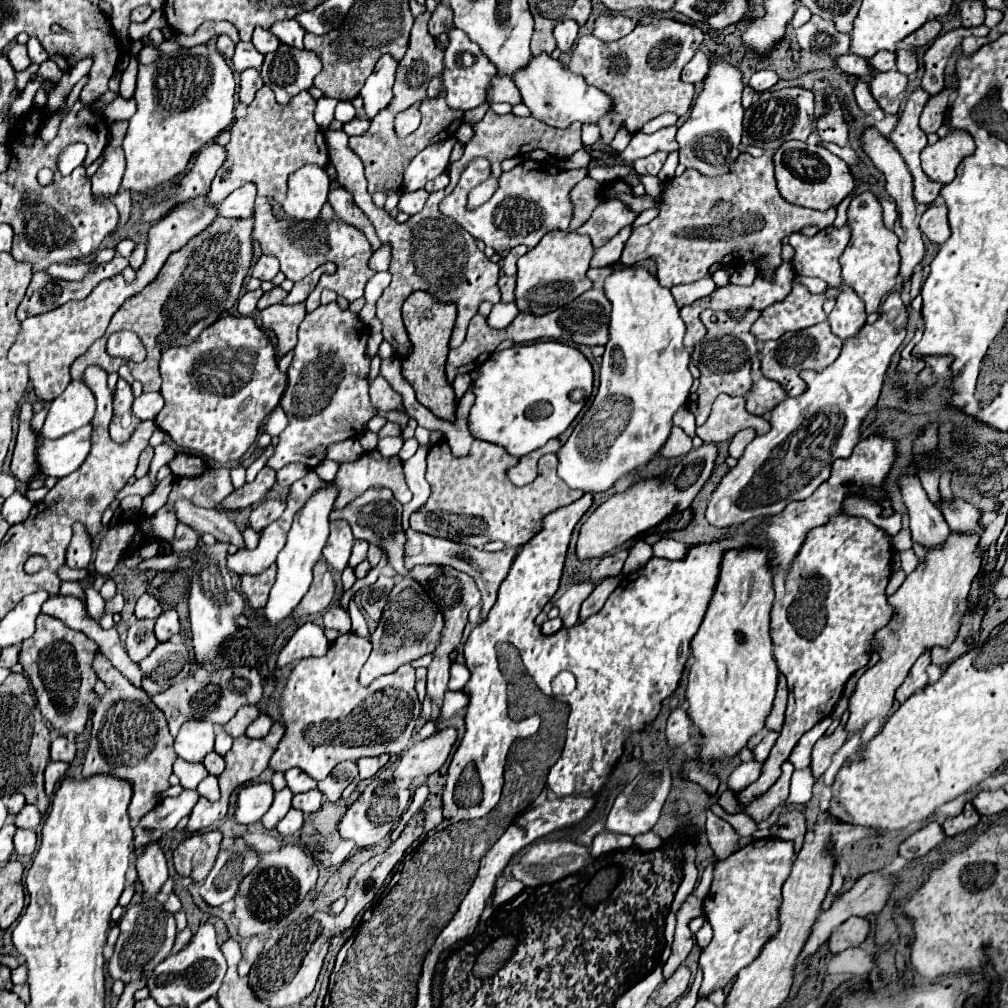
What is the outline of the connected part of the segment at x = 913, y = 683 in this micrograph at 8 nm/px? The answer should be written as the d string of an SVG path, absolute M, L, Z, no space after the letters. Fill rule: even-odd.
M929 653L927 655L921 655L921 659L917 659L917 663L913 665L909 677L905 679L905 683L897 689L897 703L905 703L913 693L917 693L919 689L923 689L927 685L927 665L931 663L931 657Z

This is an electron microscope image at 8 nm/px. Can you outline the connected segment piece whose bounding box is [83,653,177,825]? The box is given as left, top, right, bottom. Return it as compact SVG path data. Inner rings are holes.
M99 653L97 655L97 675L107 683L109 691L101 697L101 703L93 709L93 729L89 741L89 753L83 763L83 777L93 775L113 775L125 779L133 787L133 801L129 805L131 823L135 825L145 811L151 811L161 799L159 795L167 791L169 775L173 773L173 763L177 753L173 749L173 735L169 733L165 715L151 703L149 695L129 683L123 675L115 675L113 665Z

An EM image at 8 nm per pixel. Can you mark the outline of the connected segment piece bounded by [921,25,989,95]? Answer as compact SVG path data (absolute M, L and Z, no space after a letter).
M981 25L981 27L973 27L973 29L955 29L949 31L945 35L939 35L935 39L935 43L931 45L931 49L925 53L923 63L925 63L925 75L921 79L921 87L929 93L929 95L937 95L941 93L941 89L945 89L945 83L939 83L939 77L943 77L945 71L945 63L949 61L949 57L961 47L961 41L969 35L975 37L985 37L989 33L989 27Z

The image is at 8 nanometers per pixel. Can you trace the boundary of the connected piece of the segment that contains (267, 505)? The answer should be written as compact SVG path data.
M265 499L263 503L259 503L249 517L249 525L257 531L265 529L269 523L273 523L275 519L279 519L279 515L285 511L285 503L283 501L275 501L275 499Z

